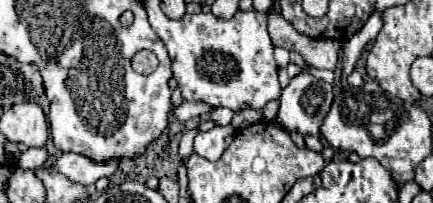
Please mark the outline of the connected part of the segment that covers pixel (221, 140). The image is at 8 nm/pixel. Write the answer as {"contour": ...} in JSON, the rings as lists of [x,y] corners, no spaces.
{"contour":[[[216,126],[208,132],[198,132],[194,138],[194,152],[206,160],[218,160],[234,136],[234,126]]]}

